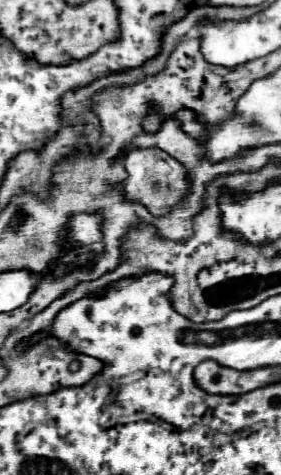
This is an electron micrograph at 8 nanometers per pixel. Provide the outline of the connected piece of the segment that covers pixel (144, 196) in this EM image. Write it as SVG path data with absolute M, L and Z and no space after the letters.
M151 148L151 150L131 150L125 156L125 168L129 172L129 178L125 182L125 192L145 204L155 216L163 216L169 206L177 204L181 196L187 190L187 180L185 180L185 170L179 162L171 160L165 152Z

